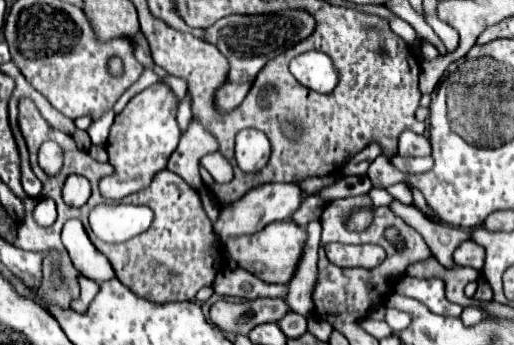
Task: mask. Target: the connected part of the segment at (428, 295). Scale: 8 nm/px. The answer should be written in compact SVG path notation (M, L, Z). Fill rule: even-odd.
M404 276L396 284L396 292L402 292L404 296L420 300L426 308L430 308L436 314L446 314L446 316L460 316L462 306L452 304L444 296L444 282L438 278L432 280L418 280Z

